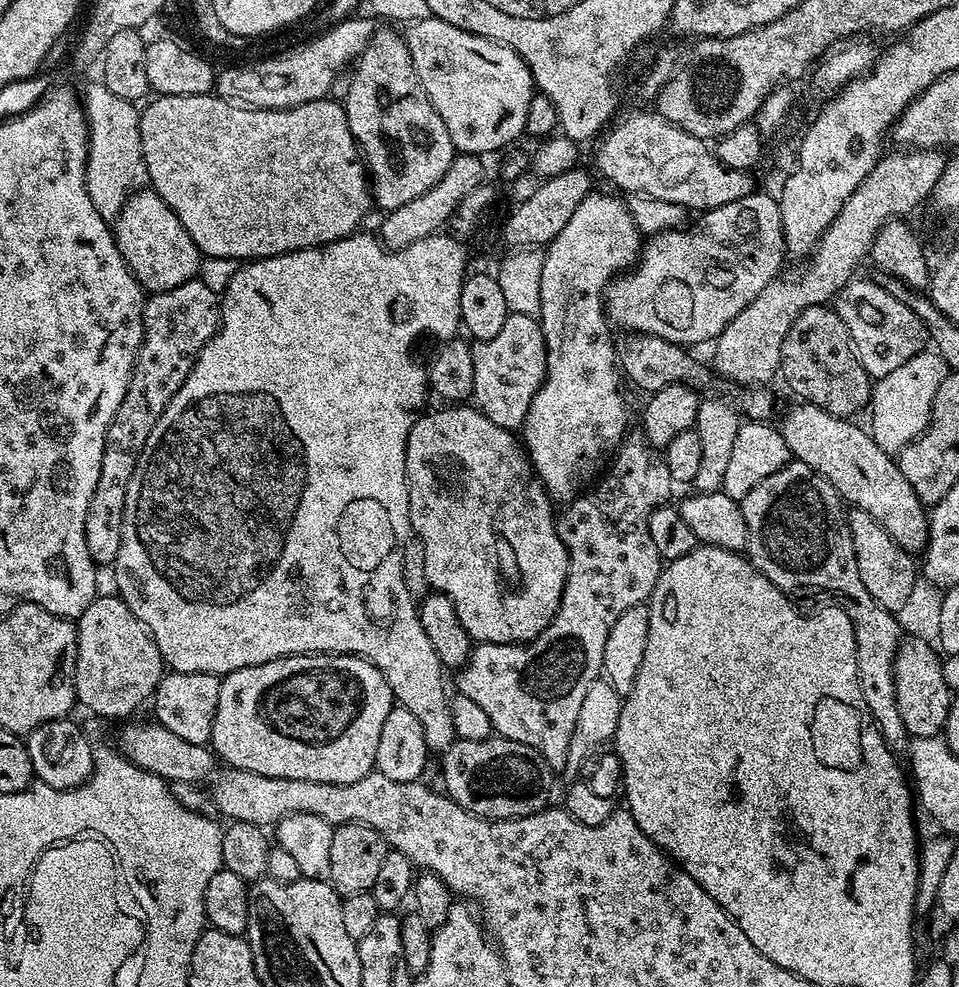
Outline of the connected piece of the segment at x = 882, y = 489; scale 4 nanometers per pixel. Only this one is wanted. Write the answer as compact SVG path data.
M796 402L785 414L784 421L779 421L778 427L782 438L786 438L786 446L793 457L810 466L810 470L814 470L822 478L826 478L826 482L830 482L830 486L834 486L834 490L840 495L841 501L848 503L849 500L852 508L860 508L870 514L870 518L874 518L874 522L878 522L878 526L882 526L882 530L886 530L886 534L890 534L890 538L894 538L894 542L898 542L902 550L913 554L923 553L928 547L926 505L918 498L918 494L914 494L914 486L906 482L906 474L902 474L899 463L889 453L884 452L878 442L874 442L871 431L864 429L863 432L858 425L852 423L856 422L823 412L813 404Z

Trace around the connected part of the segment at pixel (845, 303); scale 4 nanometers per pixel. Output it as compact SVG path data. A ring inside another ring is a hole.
M853 278L835 297L834 307L850 334L856 357L873 378L890 374L890 370L902 366L902 362L910 362L910 358L925 351L929 343L924 323L916 317L914 310L910 310L910 306L906 306L906 302L898 302L894 294L886 291L883 283L871 284L868 280Z

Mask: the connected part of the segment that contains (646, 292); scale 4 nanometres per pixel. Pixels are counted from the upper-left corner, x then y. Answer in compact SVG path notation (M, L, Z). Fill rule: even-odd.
M599 190L589 192L578 205L578 210L574 210L570 222L566 222L562 231L546 245L542 262L542 310L538 319L548 351L546 374L544 385L530 402L522 440L536 477L544 483L549 498L560 506L575 500L585 486L591 485L601 475L629 431L628 408L620 393L622 373L616 358L614 336L612 340L608 333L604 304L608 307L609 318L624 328L620 330L654 334L666 338L666 342L685 346L704 344L707 340L712 342L732 319L758 298L771 280L781 275L786 257L780 201L775 195L767 196L754 190L738 202L726 202L726 206L711 208L697 219L700 221L693 226L692 232L682 227L651 233L641 252L642 233L636 227L627 203L616 196L603 196ZM639 256L636 269L618 277L604 296L604 287L619 272L626 271Z

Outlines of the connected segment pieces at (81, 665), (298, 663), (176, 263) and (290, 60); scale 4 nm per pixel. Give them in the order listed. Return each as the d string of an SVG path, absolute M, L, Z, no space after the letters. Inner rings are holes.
M97 595L90 606L75 621L76 626L76 698L79 707L89 708L96 716L105 716L108 720L120 720L140 707L147 705L156 694L158 682L166 674L166 665L150 630L126 606L119 595Z
M314 652L306 656L274 658L270 662L262 662L258 666L246 666L242 670L234 670L221 679L218 690L218 710L214 714L214 730L210 747L227 767L250 770L254 774L266 774L270 778L298 778L299 780L330 782L331 784L358 782L358 778L366 778L366 774L375 769L378 737L382 734L386 714L390 714L393 706L394 697L382 670L378 670L378 666L374 666L361 656L347 656L337 652Z
M137 190L129 196L120 215L114 221L114 235L118 250L128 264L129 270L136 276L136 281L149 293L174 290L174 286L182 286L182 282L193 279L199 273L196 271L200 268L202 253L198 250L194 238L186 234L186 226L178 222L178 214L174 214L174 210L170 210L170 206L166 206L166 202L156 192Z
M356 19L333 23L332 29L325 36L320 36L285 56L272 56L257 64L228 68L224 73L221 71L214 85L215 95L249 108L293 108L306 102L325 99L330 90L330 82L334 82L336 75L345 71L359 57L360 51L372 37L374 24L368 20Z

